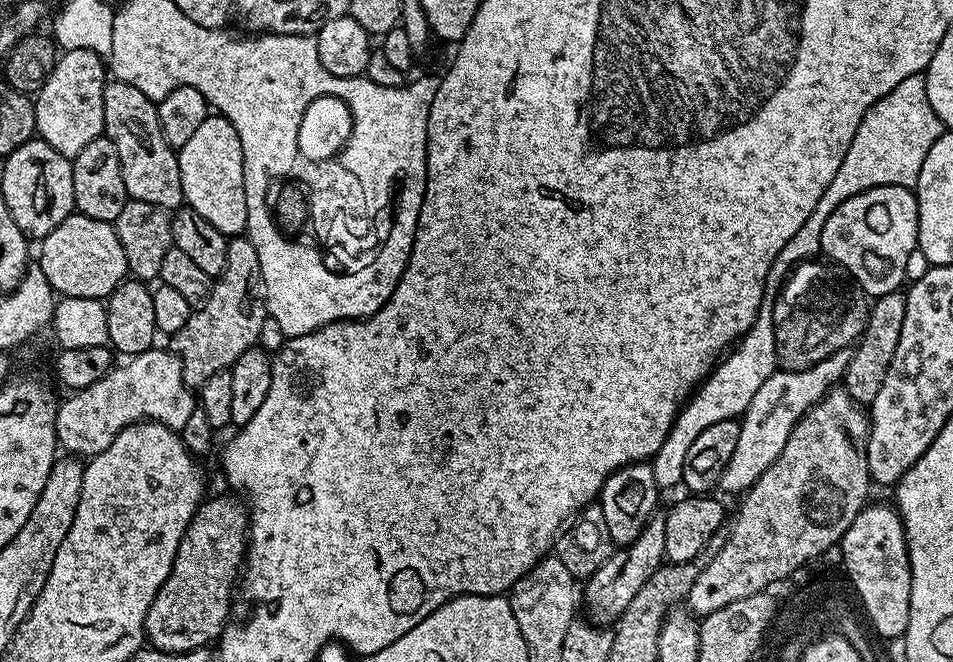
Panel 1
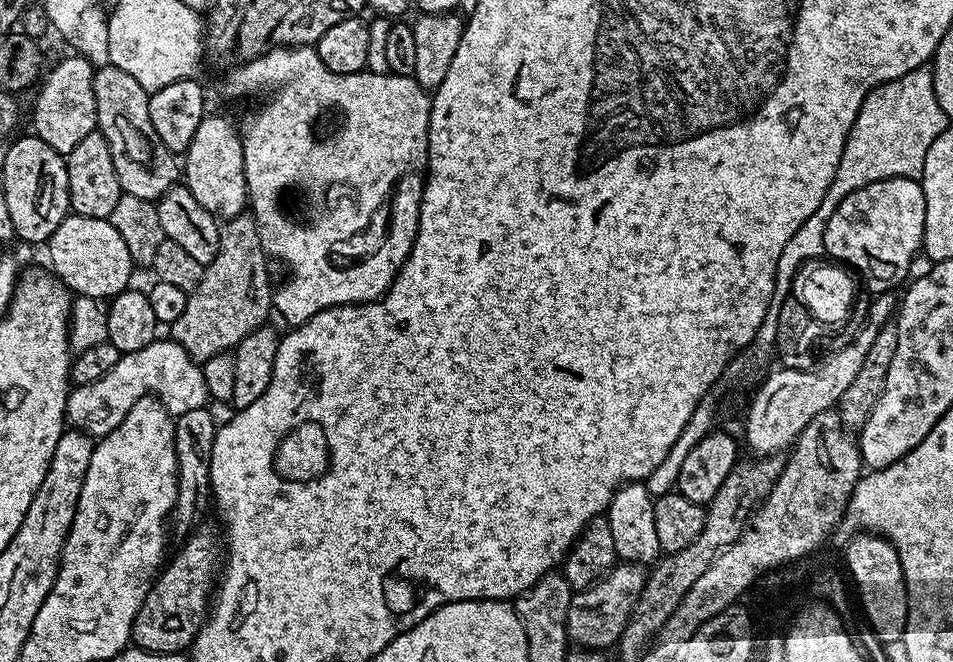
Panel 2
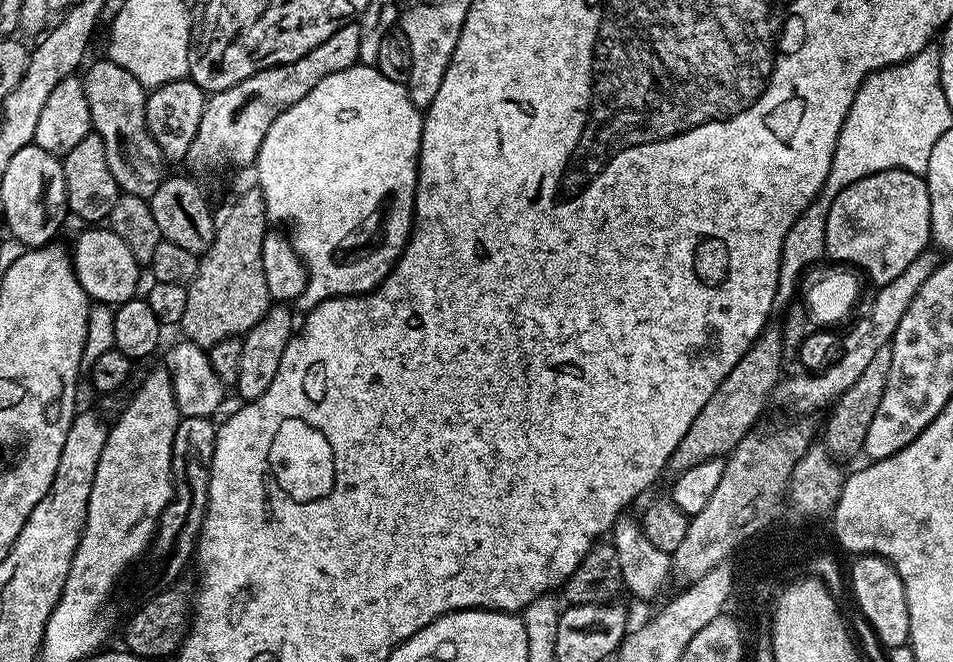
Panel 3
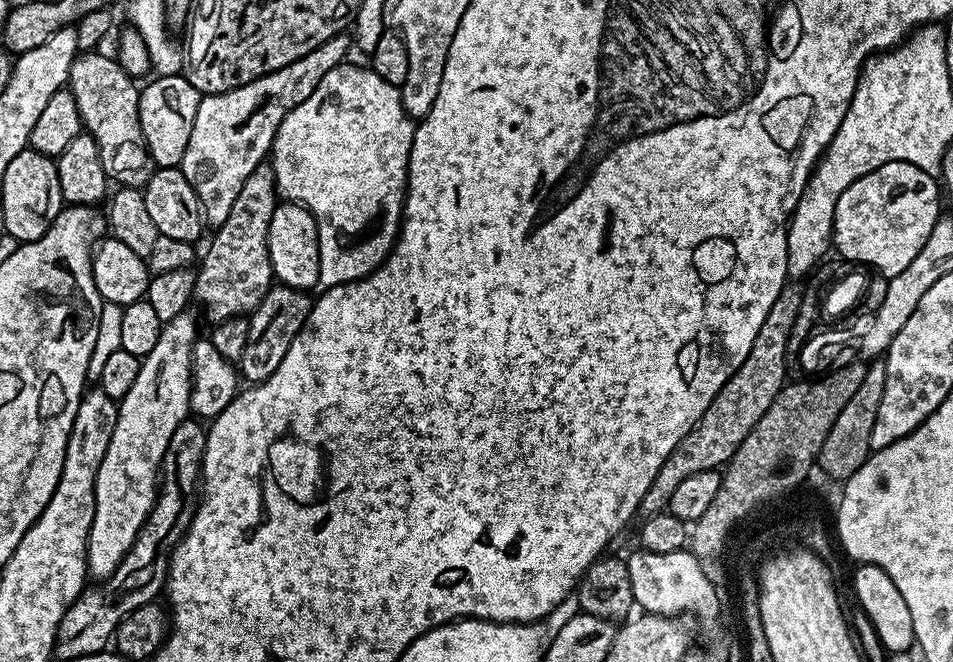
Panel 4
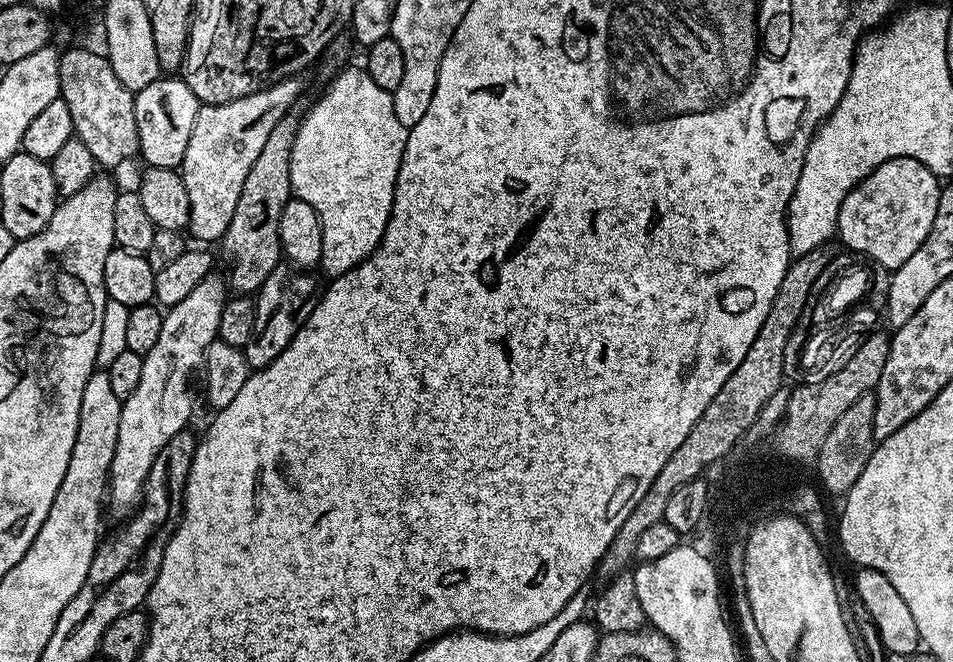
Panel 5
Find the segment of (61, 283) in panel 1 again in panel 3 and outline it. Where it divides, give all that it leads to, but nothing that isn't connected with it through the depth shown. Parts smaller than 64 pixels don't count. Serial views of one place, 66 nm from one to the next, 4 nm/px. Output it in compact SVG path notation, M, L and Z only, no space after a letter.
M88 226L84 233L70 244L72 265L82 290L86 290L89 301L109 306L119 306L137 295L142 266L130 254L126 242L118 238L107 226Z

